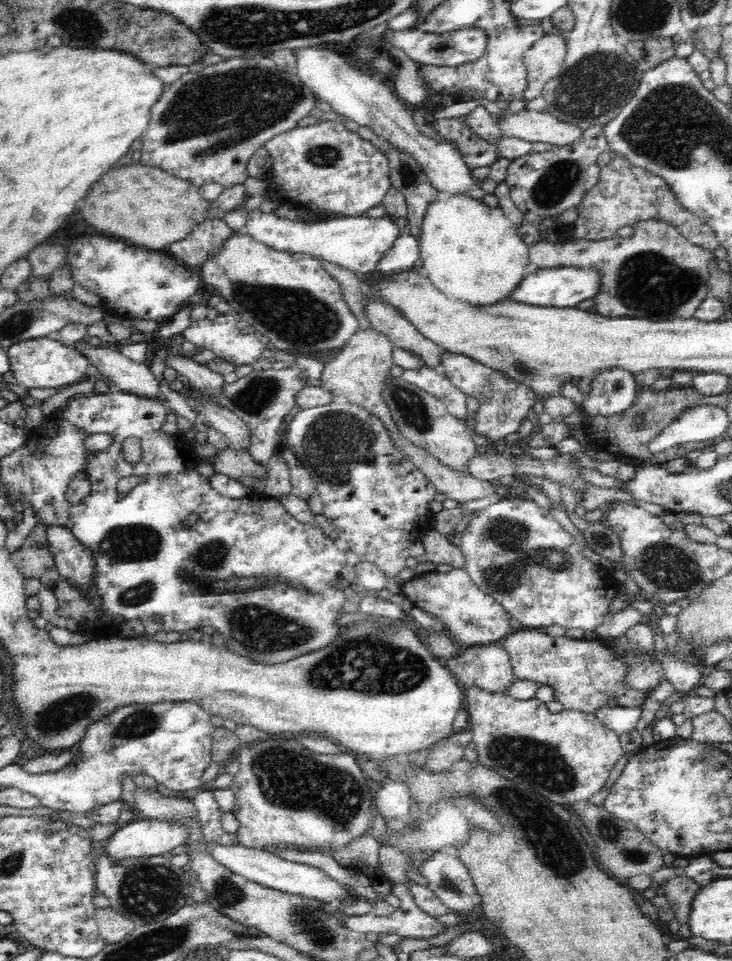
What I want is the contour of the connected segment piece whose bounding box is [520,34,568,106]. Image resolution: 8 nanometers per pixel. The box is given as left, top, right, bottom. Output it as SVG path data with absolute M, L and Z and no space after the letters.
M544 36L540 38L524 56L526 72L528 72L528 90L524 92L524 100L520 104L528 104L536 96L544 94L544 86L562 72L564 58L568 54L568 44L560 36Z

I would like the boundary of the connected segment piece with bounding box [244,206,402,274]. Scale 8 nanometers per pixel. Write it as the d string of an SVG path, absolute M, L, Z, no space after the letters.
M258 206L246 208L246 228L244 234L254 238L256 242L264 242L276 250L292 250L292 252L308 252L314 258L322 258L326 262L334 262L350 272L362 272L362 274L374 274L378 262L382 256L396 244L396 240L402 236L398 224L390 218L364 218L364 216L340 216L336 220L328 220L322 216L316 224L306 222L292 222L282 220L276 216L276 212L262 212Z

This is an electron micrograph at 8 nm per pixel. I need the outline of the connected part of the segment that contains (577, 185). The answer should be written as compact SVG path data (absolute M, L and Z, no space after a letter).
M594 124L582 130L578 140L570 144L556 146L554 150L544 154L530 152L508 164L504 182L510 188L510 196L514 204L520 208L520 212L524 212L524 222L520 228L516 228L516 232L526 242L526 246L534 246L542 240L538 230L542 218L552 218L564 210L572 210L580 202L580 198L590 190L590 186L598 180L596 176L600 164L596 164L596 158L602 152L610 150L604 130L606 126Z

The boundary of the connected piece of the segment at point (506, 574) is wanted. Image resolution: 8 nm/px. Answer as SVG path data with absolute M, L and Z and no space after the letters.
M504 498L496 504L486 506L484 510L476 510L466 526L466 532L460 538L462 552L462 568L470 574L470 578L490 594L498 604L506 608L512 620L518 620L528 630L546 630L548 626L560 626L564 630L582 630L596 632L598 626L606 620L612 608L612 598L616 590L622 586L622 578L614 572L608 572L604 566L596 566L586 556L582 556L582 548L576 538L568 534L548 510L542 510L534 502Z

